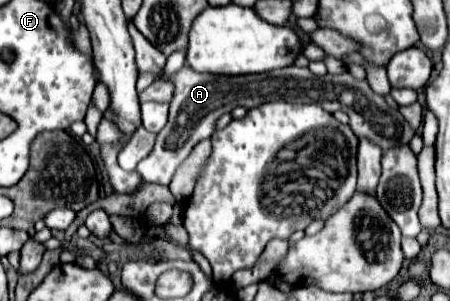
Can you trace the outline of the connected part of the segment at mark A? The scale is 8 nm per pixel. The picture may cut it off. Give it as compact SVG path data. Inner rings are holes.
M130 23L130 37L136 49L136 65L140 71L152 71L160 75L162 81L170 81L174 85L174 97L170 101L170 117L166 127L156 135L156 145L138 163L138 173L146 183L158 183L168 187L176 169L186 161L186 157L192 153L194 145L198 145L202 139L210 139L212 133L216 131L216 121L220 115L230 113L234 107L256 107L266 101L288 101L288 103L318 103L322 109L328 113L334 111L344 111L350 117L350 127L358 137L368 137L374 143L382 147L382 151L398 147L398 145L408 145L414 137L414 129L410 123L400 115L398 109L392 109L382 95L374 93L368 85L366 79L358 81L354 79L348 71L340 75L324 75L316 77L310 73L308 67L298 67L290 65L286 69L274 69L270 73L254 75L254 77L218 77L214 73L194 73L190 65L184 65L172 75L164 75L164 65L166 65L166 55L158 53L154 45L138 33L138 29Z

